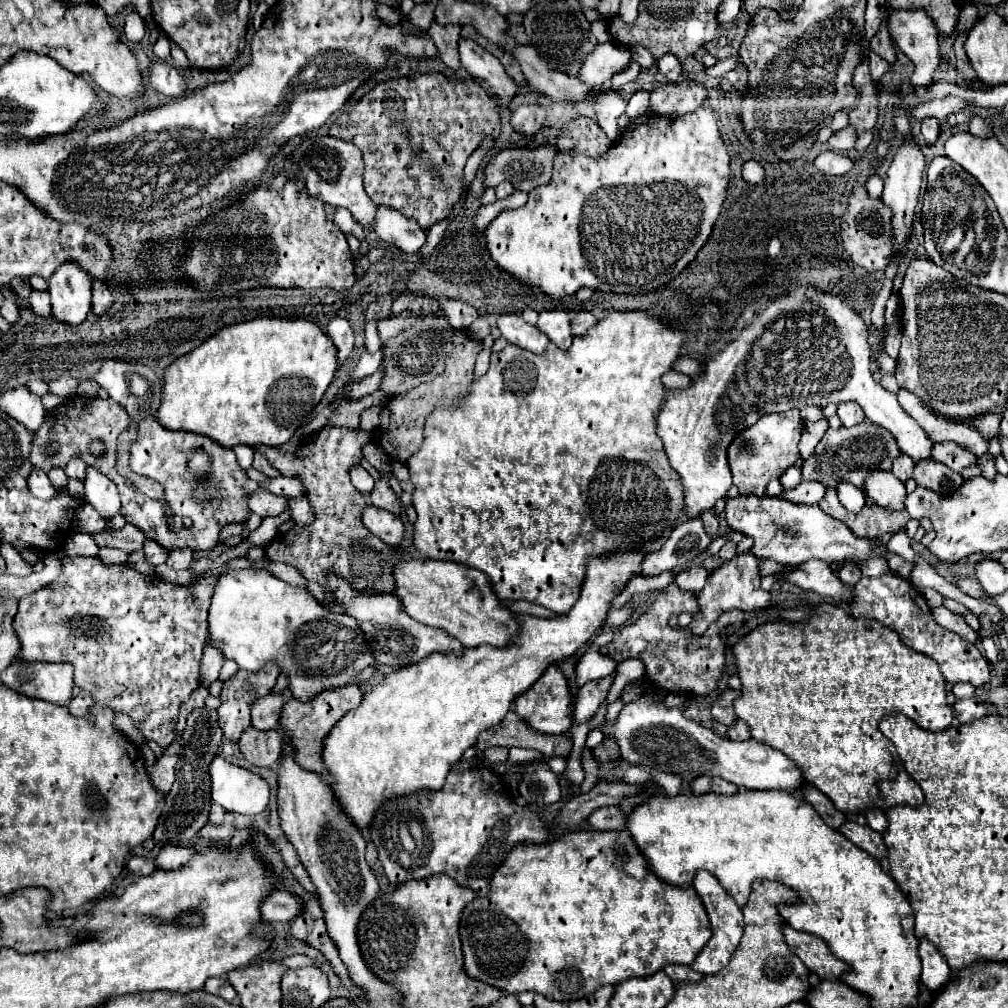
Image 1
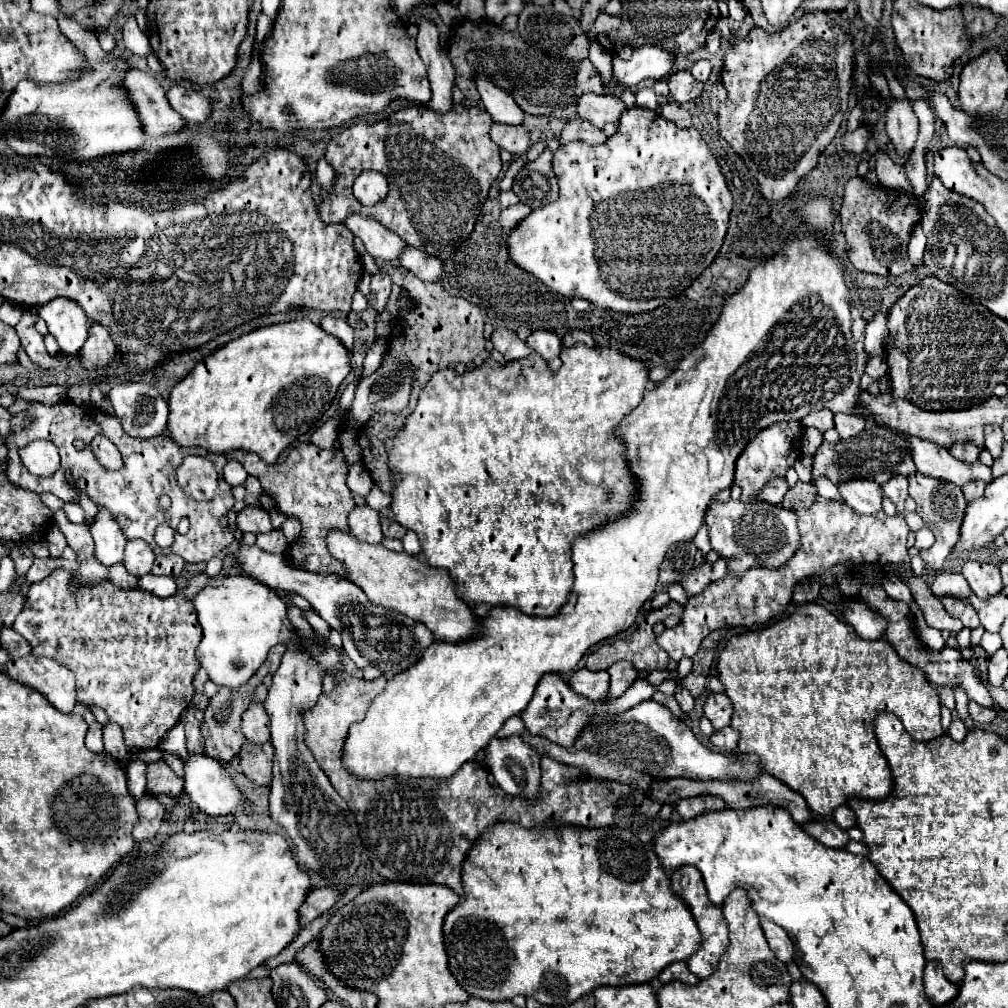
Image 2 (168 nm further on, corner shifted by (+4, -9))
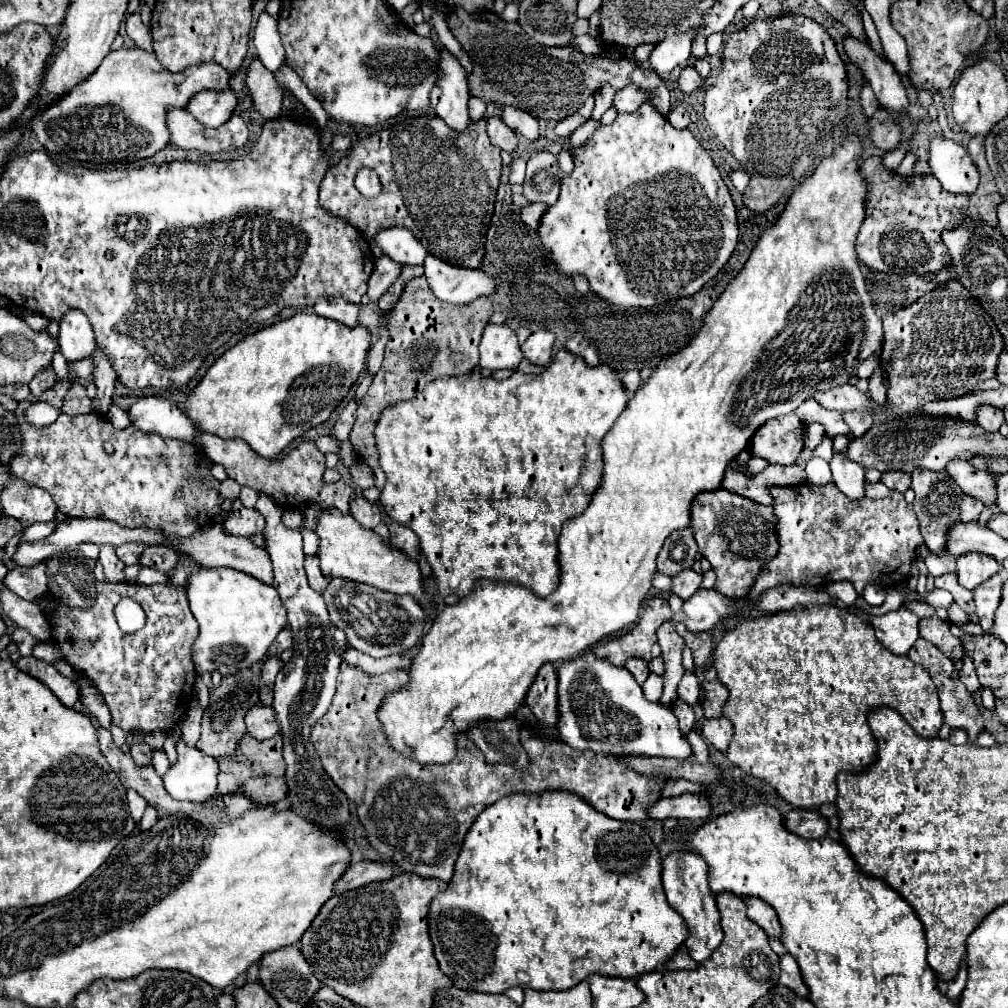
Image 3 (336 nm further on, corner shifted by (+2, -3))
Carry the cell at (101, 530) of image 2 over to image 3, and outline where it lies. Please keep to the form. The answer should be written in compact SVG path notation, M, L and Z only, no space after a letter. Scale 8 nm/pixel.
M102 544L100 546L100 558L98 562L102 562L104 566L104 574L106 574L106 580L108 582L126 582L126 576L124 576L124 562L118 560L116 552L114 552L114 546L110 544Z

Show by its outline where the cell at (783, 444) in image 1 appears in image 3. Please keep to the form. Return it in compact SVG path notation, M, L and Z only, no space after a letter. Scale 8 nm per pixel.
M786 414L782 418L768 420L752 436L750 452L752 456L760 456L770 464L794 464L804 448L802 434L804 424L798 420L796 414Z

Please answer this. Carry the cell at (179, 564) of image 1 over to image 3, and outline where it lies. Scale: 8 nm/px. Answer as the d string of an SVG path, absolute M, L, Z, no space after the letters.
M146 546L144 552L140 554L142 566L154 568L162 574L170 574L176 568L176 562L178 562L178 554L168 546Z

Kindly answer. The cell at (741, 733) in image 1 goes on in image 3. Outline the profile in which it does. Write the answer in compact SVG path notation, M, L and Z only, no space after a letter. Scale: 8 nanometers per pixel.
M724 716L712 718L712 720L704 720L702 726L700 726L700 730L702 730L702 736L704 736L714 748L718 748L720 752L726 752L726 748L728 748L728 744L730 744L730 738L732 738L732 734L734 734L732 724L730 724Z

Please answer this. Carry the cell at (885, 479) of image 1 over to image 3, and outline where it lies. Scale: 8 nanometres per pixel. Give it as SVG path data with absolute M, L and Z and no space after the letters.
M834 452L832 460L828 462L832 470L832 482L852 500L858 500L864 496L864 470L860 464L848 460L844 454Z

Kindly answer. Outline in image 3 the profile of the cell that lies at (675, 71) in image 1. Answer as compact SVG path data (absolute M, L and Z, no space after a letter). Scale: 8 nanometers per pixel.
M686 66L686 68L682 68L682 72L680 72L678 86L680 86L680 90L682 90L684 94L692 94L694 90L698 90L698 88L702 86L702 78L700 78L700 74L698 74L692 66Z

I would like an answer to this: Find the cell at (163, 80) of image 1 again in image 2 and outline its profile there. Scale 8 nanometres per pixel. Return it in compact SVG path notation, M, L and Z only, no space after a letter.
M170 86L166 90L166 98L170 102L170 106L188 122L206 122L206 118L210 116L210 106L208 100L194 92L192 88L186 86Z

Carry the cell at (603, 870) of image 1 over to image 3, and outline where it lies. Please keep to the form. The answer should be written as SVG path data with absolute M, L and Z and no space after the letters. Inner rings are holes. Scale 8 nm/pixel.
M544 792L544 796L506 796L496 804L490 804L468 830L458 860L454 864L454 876L448 882L448 888L436 894L428 908L428 928L430 940L434 946L434 956L440 964L440 970L452 978L454 986L462 990L476 990L488 994L502 994L512 986L532 988L532 990L566 990L588 978L590 974L602 976L620 976L620 978L638 978L644 972L652 972L664 966L672 958L676 948L688 938L688 926L676 910L670 908L664 890L662 890L662 858L658 848L650 840L648 832L638 822L620 822L588 808L584 800L572 796L572 792ZM640 840L644 840L644 858L638 858Z

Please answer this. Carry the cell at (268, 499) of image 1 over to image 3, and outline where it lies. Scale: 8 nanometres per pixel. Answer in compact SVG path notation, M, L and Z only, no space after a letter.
M240 500L232 504L232 514L224 520L224 532L236 536L252 536L264 530L264 518L254 508L244 508Z

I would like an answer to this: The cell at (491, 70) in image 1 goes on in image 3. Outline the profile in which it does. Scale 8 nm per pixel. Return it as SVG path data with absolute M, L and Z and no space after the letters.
M504 106L502 110L502 120L514 130L518 132L520 136L524 136L528 142L534 142L540 138L540 132L538 132L538 120L532 118L528 112L520 112L512 106Z

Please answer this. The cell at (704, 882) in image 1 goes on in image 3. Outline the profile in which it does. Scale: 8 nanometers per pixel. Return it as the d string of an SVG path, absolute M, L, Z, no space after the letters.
M670 852L664 862L662 862L662 882L664 882L664 892L668 898L668 904L684 918L688 926L688 938L686 938L686 948L688 954L700 964L710 958L710 954L722 944L724 932L720 928L720 914L716 908L714 894L710 892L708 886L708 866L702 856L694 852Z

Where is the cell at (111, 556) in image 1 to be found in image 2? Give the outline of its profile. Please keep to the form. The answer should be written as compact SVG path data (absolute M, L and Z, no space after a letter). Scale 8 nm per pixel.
M96 558L84 562L76 574L74 574L74 584L82 586L82 584L98 584L108 580L108 566L102 566L102 562L98 562Z

